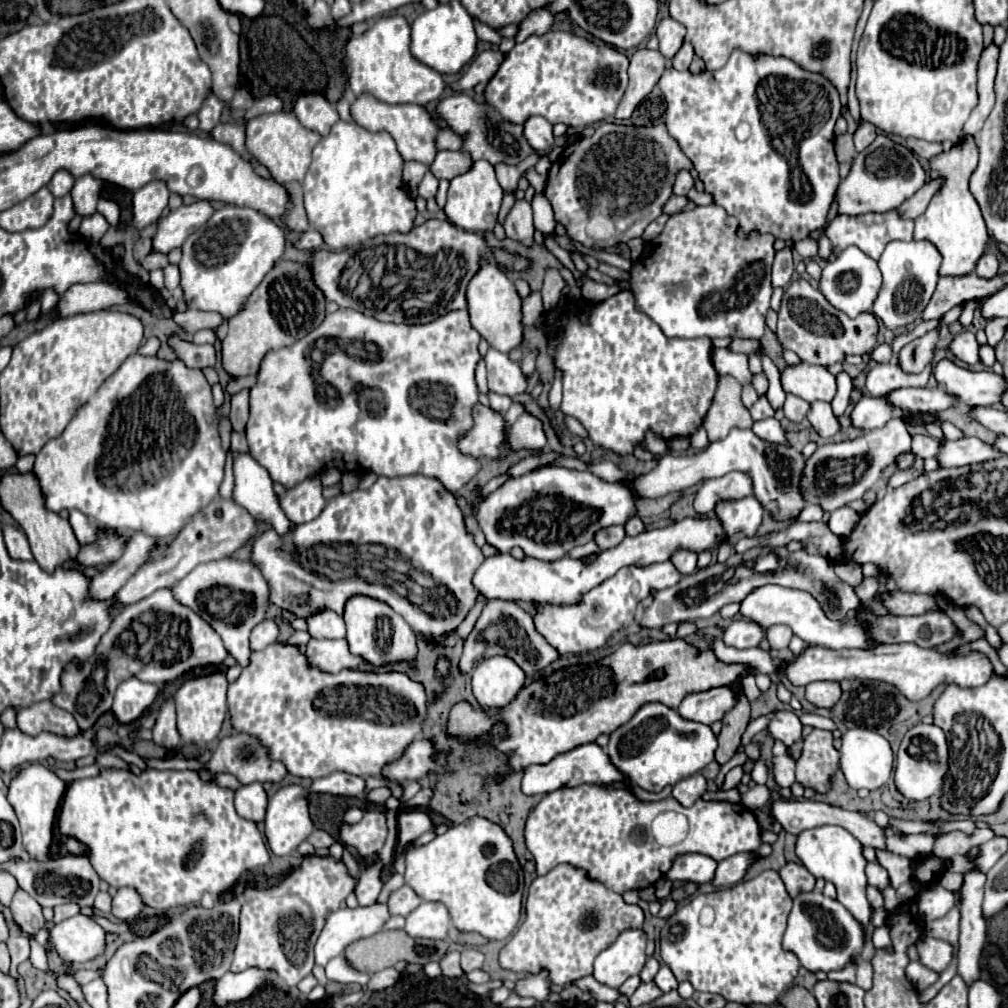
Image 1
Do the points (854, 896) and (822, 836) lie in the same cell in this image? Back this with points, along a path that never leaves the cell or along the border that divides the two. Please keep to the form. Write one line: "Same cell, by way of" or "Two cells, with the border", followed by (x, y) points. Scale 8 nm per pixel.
Same cell, by way of (843, 860)

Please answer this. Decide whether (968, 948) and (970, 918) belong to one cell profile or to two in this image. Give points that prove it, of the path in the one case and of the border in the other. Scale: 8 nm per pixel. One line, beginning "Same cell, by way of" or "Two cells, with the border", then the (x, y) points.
Same cell, by way of (978, 926)

